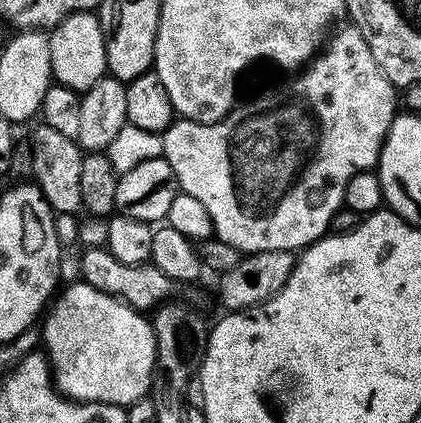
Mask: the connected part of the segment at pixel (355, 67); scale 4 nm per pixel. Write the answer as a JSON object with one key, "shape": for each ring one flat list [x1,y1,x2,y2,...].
{"shape":[[346,24,346,27,338,35,336,34,325,43,324,52,319,53,301,73,291,77,287,81,291,81,287,86,282,86,279,90,274,90,271,94,256,99,255,102,243,101,235,106,229,114,224,115,219,122,176,120,162,131,162,157,168,160,168,164,172,164,172,172,176,172,179,191,188,196,196,196,196,200,200,200,200,204,204,204,204,208,208,208,208,216,214,225,213,237,224,240,224,244,232,244,232,248,246,254,255,254,265,250,298,252,311,246,329,231,330,221,336,211,343,209,344,192,348,188,348,180,352,180,352,176,356,176,360,172,374,170,377,167,386,133,394,123,396,111,399,109,397,106,400,106,400,98,399,95,398,98,394,95,397,94,396,87,384,76,380,64,376,64,376,56,372,56,372,48,368,48,368,44,364,40,364,36,358,32,357,26]]}

